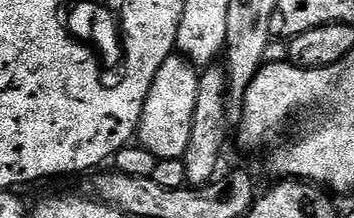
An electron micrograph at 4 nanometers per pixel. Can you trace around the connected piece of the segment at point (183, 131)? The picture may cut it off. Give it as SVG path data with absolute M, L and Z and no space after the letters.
M180 56L167 59L163 68L155 72L155 80L149 89L145 107L141 113L139 142L157 159L184 159L187 140L191 140L191 120L195 116L195 96L199 74L189 62Z

